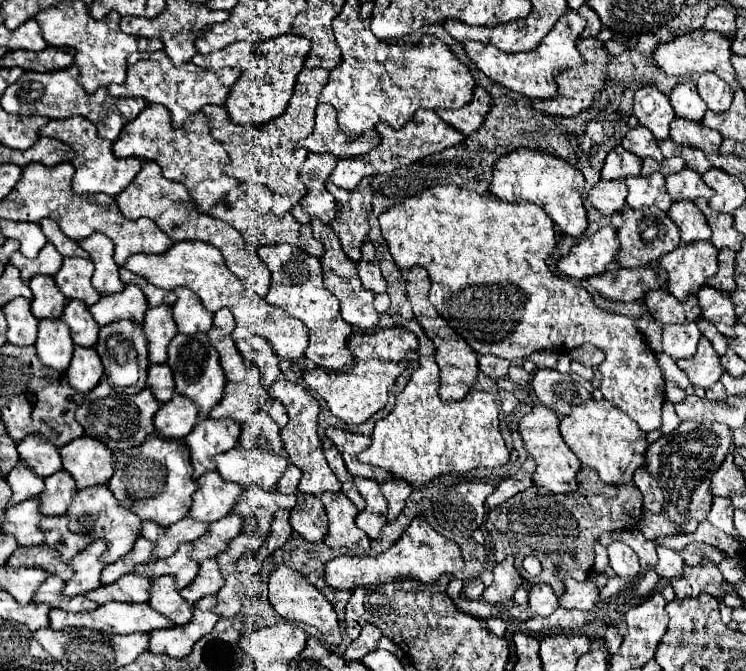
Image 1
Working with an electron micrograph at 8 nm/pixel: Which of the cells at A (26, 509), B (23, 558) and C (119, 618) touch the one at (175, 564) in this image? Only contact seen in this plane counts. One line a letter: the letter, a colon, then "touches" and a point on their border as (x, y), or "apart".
A: apart
B: apart
C: apart

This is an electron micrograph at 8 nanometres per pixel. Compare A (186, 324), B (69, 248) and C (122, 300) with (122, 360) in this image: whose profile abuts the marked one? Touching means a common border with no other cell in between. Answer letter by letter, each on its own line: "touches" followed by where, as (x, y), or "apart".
A: apart
B: apart
C: touches (120, 320)

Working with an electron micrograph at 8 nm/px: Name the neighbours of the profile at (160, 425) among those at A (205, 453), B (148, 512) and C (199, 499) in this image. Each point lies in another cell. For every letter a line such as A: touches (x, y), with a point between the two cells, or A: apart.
A: touches (191, 429)
B: touches (168, 437)
C: apart

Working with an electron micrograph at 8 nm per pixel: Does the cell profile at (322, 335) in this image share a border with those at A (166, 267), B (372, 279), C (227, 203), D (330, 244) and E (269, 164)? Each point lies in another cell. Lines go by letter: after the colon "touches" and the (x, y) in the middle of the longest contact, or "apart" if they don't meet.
A: touches (294, 317)
B: apart
C: touches (274, 243)
D: touches (335, 296)
E: apart

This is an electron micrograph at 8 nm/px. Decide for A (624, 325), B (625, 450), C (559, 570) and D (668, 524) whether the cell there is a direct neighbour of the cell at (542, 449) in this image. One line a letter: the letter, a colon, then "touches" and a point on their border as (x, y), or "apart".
A: apart
B: touches (567, 445)
C: touches (562, 492)
D: apart

